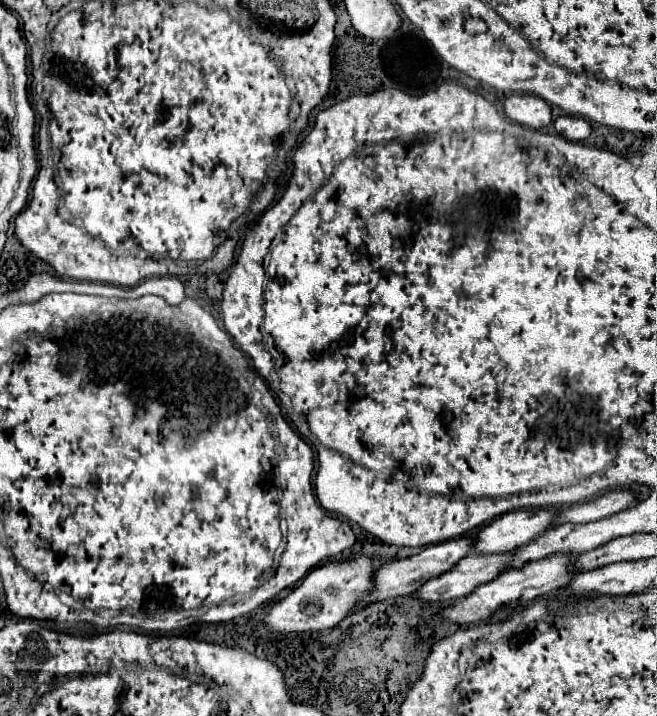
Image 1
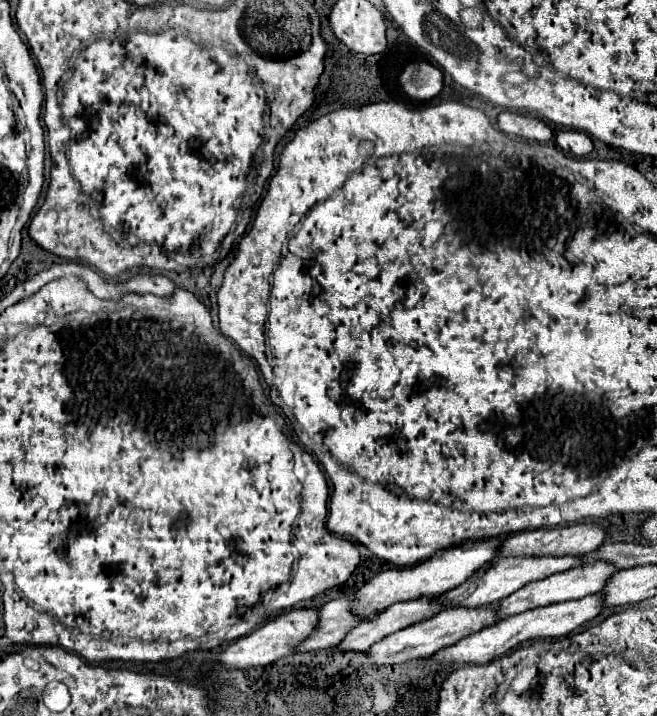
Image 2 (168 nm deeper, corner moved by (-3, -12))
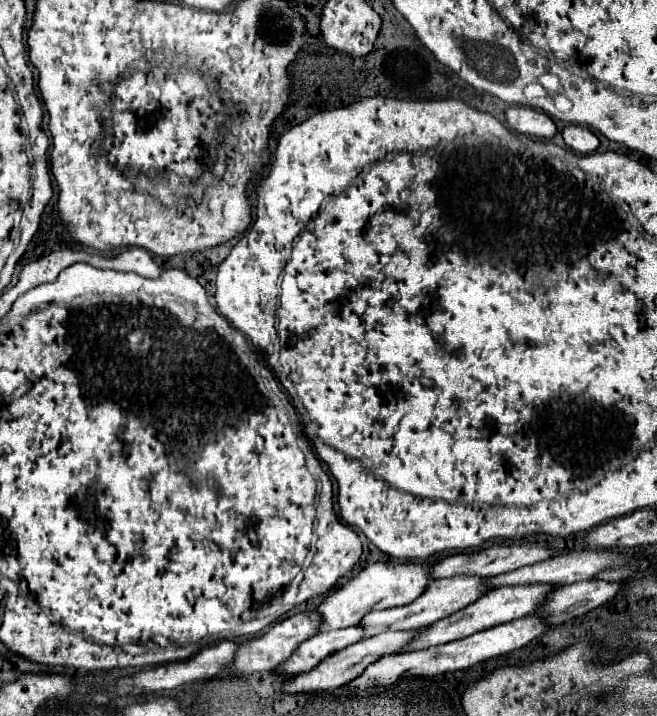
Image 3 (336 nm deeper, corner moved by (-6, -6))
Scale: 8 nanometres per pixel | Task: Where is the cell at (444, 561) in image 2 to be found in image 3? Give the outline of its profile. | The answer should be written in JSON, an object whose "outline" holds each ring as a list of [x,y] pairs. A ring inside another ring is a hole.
{"outline":[[[376,562],[366,566],[358,576],[350,578],[348,582],[344,582],[338,590],[334,590],[316,610],[322,614],[324,624],[322,624],[322,632],[328,630],[338,630],[338,628],[348,628],[358,624],[368,612],[374,610],[386,610],[386,608],[396,608],[396,606],[404,606],[408,602],[414,602],[424,590],[426,586],[432,582],[432,566],[434,562],[426,562],[426,564],[392,564],[392,562]]]}

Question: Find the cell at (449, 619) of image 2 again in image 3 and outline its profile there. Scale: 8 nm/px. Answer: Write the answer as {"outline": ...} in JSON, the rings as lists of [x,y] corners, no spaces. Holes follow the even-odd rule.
{"outline":[[[388,630],[382,634],[376,634],[372,638],[364,638],[336,654],[332,654],[330,658],[326,658],[324,662],[320,662],[314,670],[298,674],[296,678],[292,678],[286,684],[286,692],[304,692],[304,690],[332,690],[338,686],[344,686],[348,682],[352,682],[356,678],[356,674],[362,674],[372,662],[388,656],[388,654],[396,654],[398,650],[402,650],[404,646],[408,646],[408,642],[412,642],[412,638],[416,638],[416,634],[420,634],[422,630]]]}

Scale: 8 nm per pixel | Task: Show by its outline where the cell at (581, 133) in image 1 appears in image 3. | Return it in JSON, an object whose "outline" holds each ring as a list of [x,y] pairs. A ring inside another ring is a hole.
{"outline":[[[566,126],[562,130],[566,146],[570,146],[574,152],[590,154],[598,148],[598,138],[586,128],[586,126]]]}

